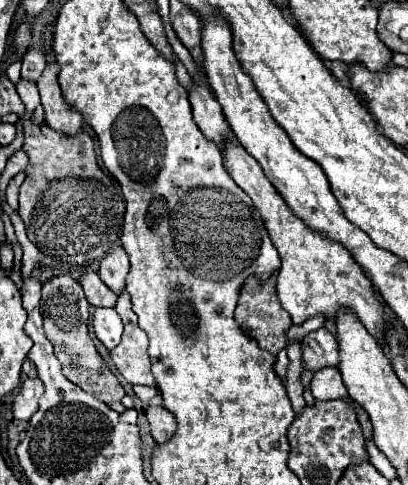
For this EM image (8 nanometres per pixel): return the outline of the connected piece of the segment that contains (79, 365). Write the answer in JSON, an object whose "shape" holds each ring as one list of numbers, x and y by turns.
{"shape":[[62,273,50,277,42,285,42,299,40,299,40,313,44,319,44,335,54,347,56,359,62,363,62,375,78,385,80,389,96,395,104,403,120,401,126,393,118,383,116,375,108,369,104,359,98,355,90,335,88,335,88,307,84,289,72,273]]}

